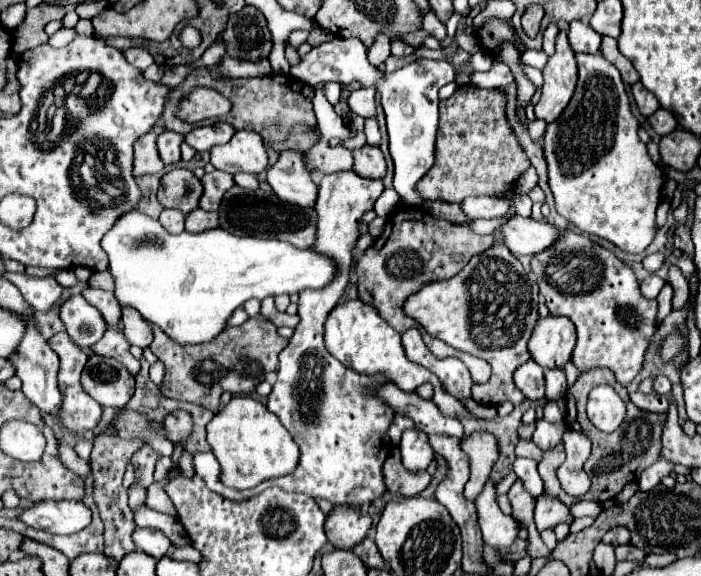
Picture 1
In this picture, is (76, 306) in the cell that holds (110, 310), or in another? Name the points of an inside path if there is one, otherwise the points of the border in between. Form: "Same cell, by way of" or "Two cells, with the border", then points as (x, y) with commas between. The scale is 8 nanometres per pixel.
Two cells, with the border (82, 294), (93, 307), (99, 309), (103, 319), (107, 322), (108, 328)

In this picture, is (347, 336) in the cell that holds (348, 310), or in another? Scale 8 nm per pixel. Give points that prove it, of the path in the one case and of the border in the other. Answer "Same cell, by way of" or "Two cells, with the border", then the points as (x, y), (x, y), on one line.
Same cell, by way of (346, 323)

